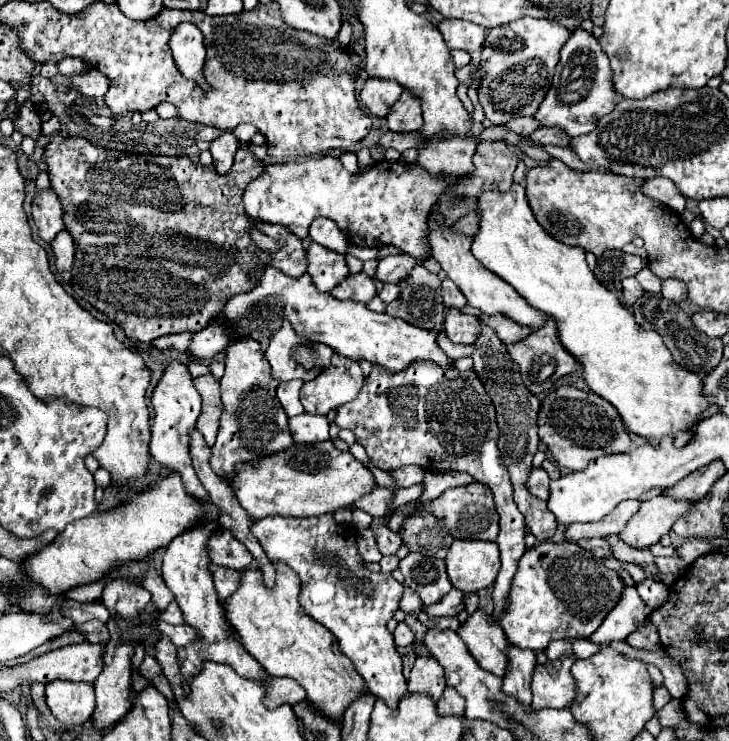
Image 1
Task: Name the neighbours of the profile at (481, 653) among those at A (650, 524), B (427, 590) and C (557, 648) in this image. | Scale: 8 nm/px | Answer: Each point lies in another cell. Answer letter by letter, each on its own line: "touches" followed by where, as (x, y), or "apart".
A: apart
B: apart
C: apart

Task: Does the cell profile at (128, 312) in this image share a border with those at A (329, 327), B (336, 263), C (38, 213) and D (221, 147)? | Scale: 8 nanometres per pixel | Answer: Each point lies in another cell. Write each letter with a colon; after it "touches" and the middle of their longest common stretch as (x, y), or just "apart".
A: touches (282, 271)
B: touches (306, 261)
C: touches (61, 206)
D: touches (230, 169)

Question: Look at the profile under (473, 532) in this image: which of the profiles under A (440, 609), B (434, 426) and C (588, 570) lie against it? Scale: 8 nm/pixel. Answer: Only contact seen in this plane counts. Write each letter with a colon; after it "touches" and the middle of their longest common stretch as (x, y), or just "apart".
A: apart
B: touches (494, 504)
C: apart

